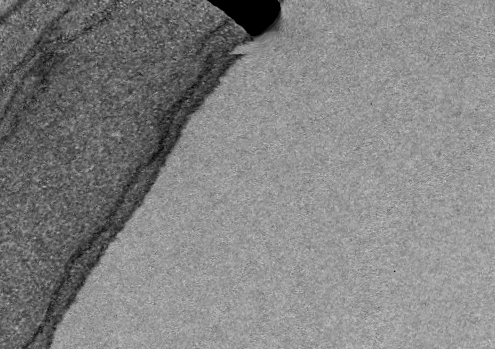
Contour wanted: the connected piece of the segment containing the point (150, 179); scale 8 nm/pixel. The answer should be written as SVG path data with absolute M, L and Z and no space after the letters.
M162 129L162 142L159 150L134 174L111 214L108 225L113 228L120 228L123 225L155 181L159 167L169 148L169 142L166 142L166 130Z

